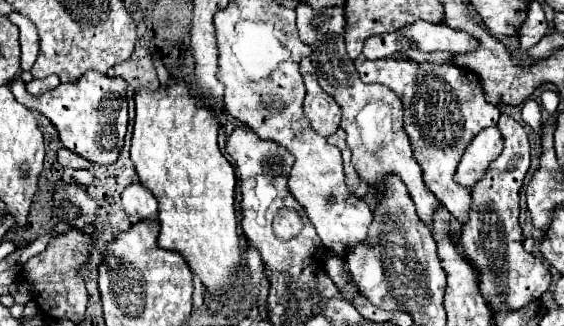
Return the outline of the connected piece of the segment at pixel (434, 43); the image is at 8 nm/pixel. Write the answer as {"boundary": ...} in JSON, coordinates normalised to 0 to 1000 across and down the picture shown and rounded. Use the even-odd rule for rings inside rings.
{"boundary":[[[739,64],[725,83],[715,83],[707,101],[729,113],[732,132],[746,156],[796,156],[796,163],[835,163],[849,144],[849,126],[824,101],[824,95],[807,95],[793,83],[789,71],[754,71]]]}

